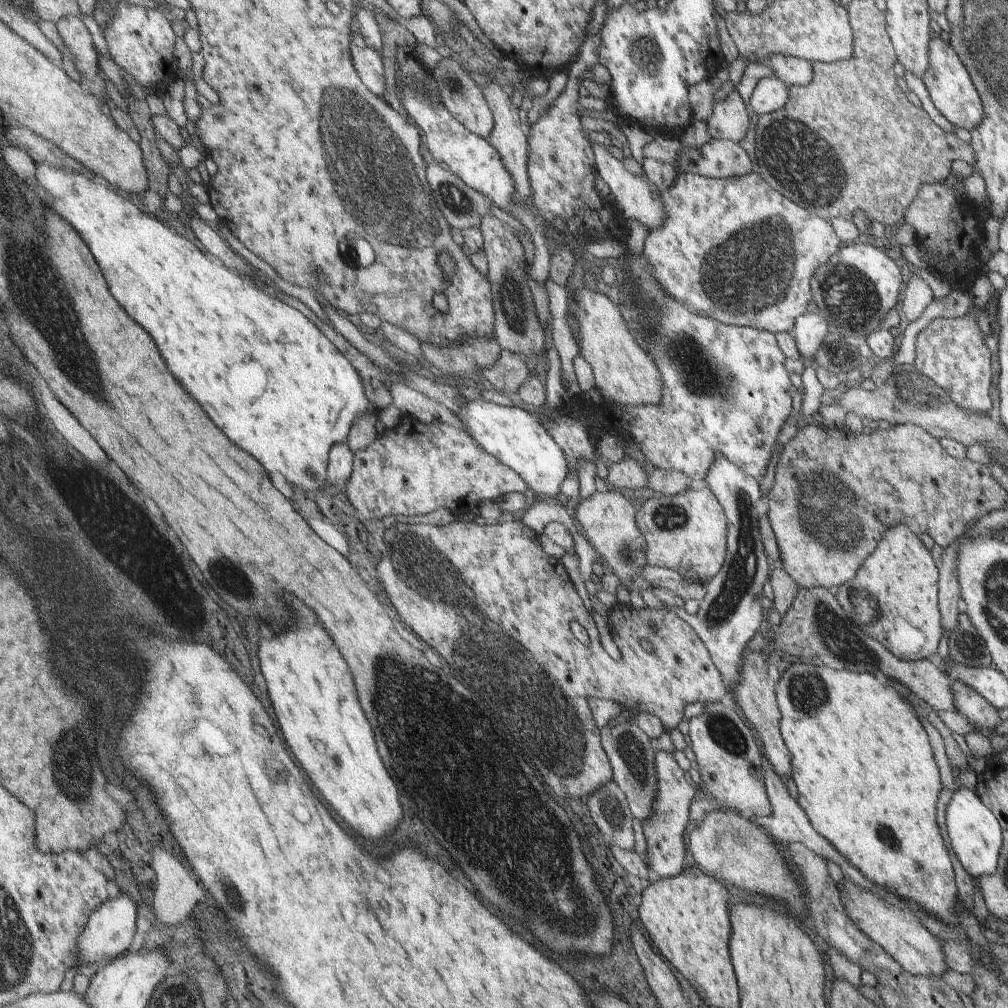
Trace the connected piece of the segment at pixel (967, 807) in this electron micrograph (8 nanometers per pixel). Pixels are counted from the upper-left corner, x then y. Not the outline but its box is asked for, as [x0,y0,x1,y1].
[945,786,1002,879]

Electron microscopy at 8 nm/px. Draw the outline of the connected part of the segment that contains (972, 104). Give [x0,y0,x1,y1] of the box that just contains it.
[922,37,984,132]

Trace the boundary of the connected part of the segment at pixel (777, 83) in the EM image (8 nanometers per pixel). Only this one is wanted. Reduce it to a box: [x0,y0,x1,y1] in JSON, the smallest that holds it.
[749,76,787,116]

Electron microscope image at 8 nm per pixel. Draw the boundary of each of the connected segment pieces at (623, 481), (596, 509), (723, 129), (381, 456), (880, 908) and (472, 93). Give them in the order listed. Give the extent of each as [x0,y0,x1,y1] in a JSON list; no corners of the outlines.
[[605,453,655,491],[574,491,647,584],[706,89,749,143],[344,417,527,520],[836,877,947,977],[430,58,492,140]]

